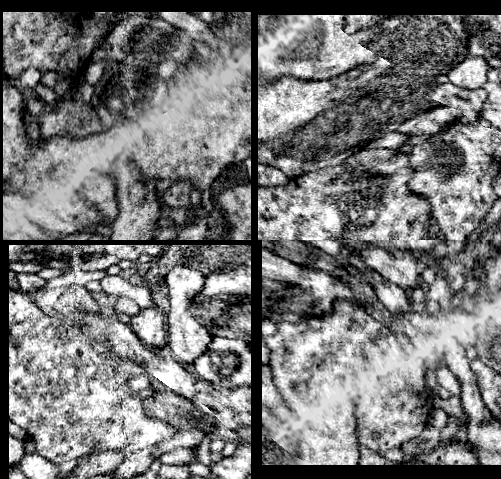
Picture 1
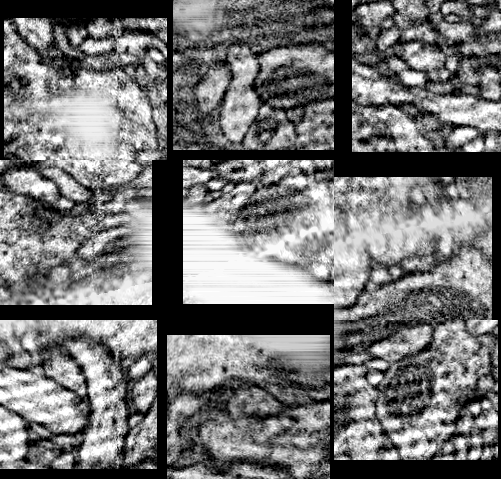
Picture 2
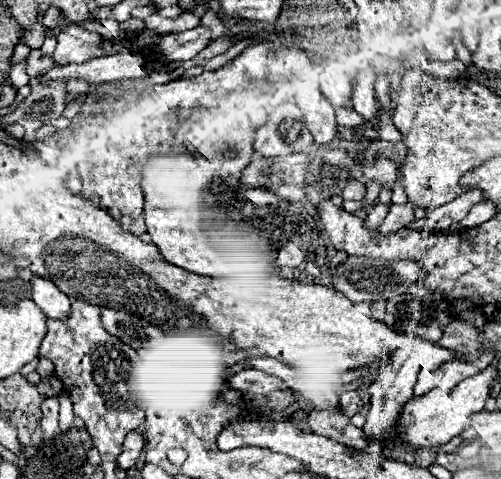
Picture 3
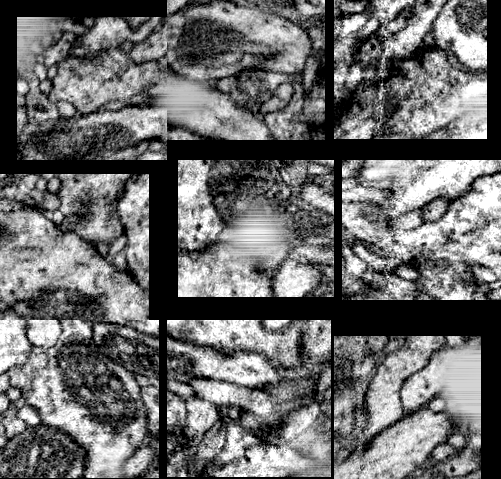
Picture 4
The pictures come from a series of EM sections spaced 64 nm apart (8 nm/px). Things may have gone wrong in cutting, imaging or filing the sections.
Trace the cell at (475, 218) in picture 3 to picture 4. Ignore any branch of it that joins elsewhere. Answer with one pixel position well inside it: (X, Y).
(433, 210)

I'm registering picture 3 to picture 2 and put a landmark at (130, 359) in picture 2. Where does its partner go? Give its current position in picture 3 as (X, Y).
(370, 374)

